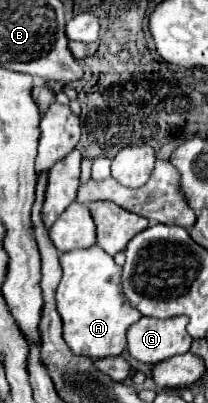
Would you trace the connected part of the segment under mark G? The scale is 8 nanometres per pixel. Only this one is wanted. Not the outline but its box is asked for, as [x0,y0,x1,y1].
[128,317,192,365]

